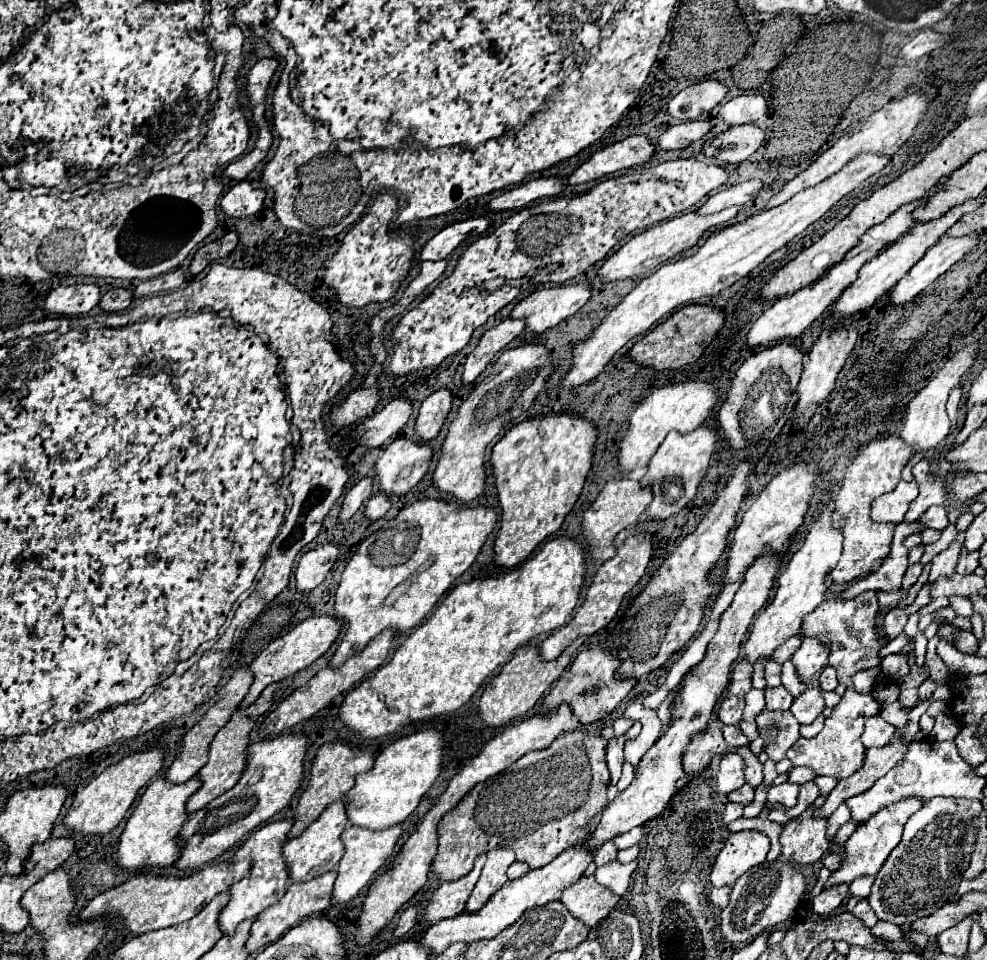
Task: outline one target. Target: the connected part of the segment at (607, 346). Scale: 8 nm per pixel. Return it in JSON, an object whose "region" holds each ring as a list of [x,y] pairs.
{"region":[[[860,154],[858,158],[850,160],[842,170],[828,176],[820,184],[806,188],[792,196],[788,202],[784,202],[778,208],[764,210],[752,218],[748,218],[742,224],[726,226],[724,230],[712,234],[702,248],[694,256],[680,258],[676,262],[662,264],[654,274],[644,278],[604,320],[602,324],[592,332],[590,338],[574,346],[574,362],[570,370],[566,372],[562,380],[562,388],[576,388],[580,384],[586,384],[594,380],[602,368],[610,362],[610,358],[632,338],[644,334],[654,326],[660,318],[672,314],[674,310],[686,306],[692,300],[714,296],[722,292],[724,288],[732,286],[746,274],[750,274],[760,262],[764,262],[774,250],[788,244],[792,238],[796,238],[800,232],[804,232],[810,224],[820,220],[840,198],[850,194],[854,188],[858,188],[866,178],[878,174],[886,164],[890,162],[890,156],[882,154]]]}

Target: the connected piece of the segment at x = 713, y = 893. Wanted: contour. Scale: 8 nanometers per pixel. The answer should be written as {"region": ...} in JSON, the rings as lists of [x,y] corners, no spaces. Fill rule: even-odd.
{"region":[[[724,886],[724,888],[712,888],[710,890],[710,900],[718,906],[718,908],[724,908],[724,906],[728,906],[728,902],[730,902],[730,886]]]}

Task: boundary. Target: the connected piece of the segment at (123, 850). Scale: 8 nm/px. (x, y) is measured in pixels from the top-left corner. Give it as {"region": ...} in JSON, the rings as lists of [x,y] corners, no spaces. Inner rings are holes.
{"region":[[[194,776],[184,784],[174,784],[168,782],[166,778],[158,778],[150,782],[146,792],[140,796],[140,802],[132,816],[126,822],[126,828],[120,836],[120,846],[118,846],[118,866],[124,870],[140,870],[140,868],[154,868],[154,866],[172,866],[180,854],[184,842],[180,840],[180,830],[184,822],[188,820],[186,812],[186,802],[188,798],[202,786],[200,778]]]}

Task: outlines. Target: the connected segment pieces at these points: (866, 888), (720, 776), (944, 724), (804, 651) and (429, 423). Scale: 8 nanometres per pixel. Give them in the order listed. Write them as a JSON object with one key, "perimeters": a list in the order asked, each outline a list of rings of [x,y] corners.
{"perimeters":[[[[862,876],[862,878],[856,878],[856,880],[850,884],[850,894],[852,894],[852,896],[866,898],[866,896],[870,894],[870,888],[872,888],[872,878],[870,878],[870,876]]],[[[726,754],[716,772],[716,792],[730,794],[744,784],[744,760],[740,754]]],[[[940,712],[936,716],[936,724],[934,724],[934,730],[932,730],[932,738],[934,740],[940,740],[940,742],[942,740],[954,740],[956,734],[958,734],[958,730],[960,730],[960,726],[958,726],[956,718],[950,716],[950,714]]],[[[802,638],[802,646],[792,656],[796,674],[806,680],[812,680],[826,666],[826,660],[828,660],[828,648],[814,638]]],[[[438,390],[432,396],[428,396],[422,402],[420,414],[416,420],[418,438],[422,438],[424,442],[432,440],[440,432],[450,410],[452,410],[452,392],[450,390]]]]}

